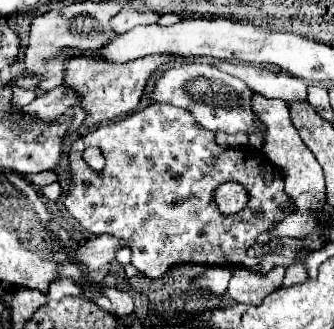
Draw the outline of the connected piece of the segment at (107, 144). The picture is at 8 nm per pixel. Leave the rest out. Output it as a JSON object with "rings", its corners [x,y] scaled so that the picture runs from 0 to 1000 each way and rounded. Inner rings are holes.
{"rings":[[[455,316],[455,322],[443,322],[443,328],[419,334],[419,340],[383,347],[383,353],[365,359],[359,371],[341,371],[341,377],[329,377],[329,383],[299,383],[299,389],[263,401],[257,413],[246,413],[240,426],[228,426],[228,432],[216,438],[216,456],[210,456],[210,511],[216,511],[216,559],[210,559],[204,590],[192,590],[192,626],[198,626],[198,638],[204,638],[269,711],[281,711],[281,717],[335,711],[335,717],[353,717],[353,723],[377,729],[383,748],[389,748],[389,760],[395,760],[395,802],[401,802],[413,821],[425,821],[425,827],[437,827],[443,839],[455,839],[455,845],[485,839],[485,833],[503,821],[503,809],[563,802],[563,796],[611,802],[611,809],[635,809],[635,802],[641,802],[641,809],[737,802],[737,809],[749,809],[749,815],[766,815],[766,809],[772,809],[772,790],[754,790],[754,784],[743,778],[743,754],[754,754],[754,748],[766,742],[766,723],[772,723],[778,705],[808,705],[808,699],[862,650],[862,638],[844,638],[844,632],[880,638],[868,596],[850,584],[850,547],[838,541],[832,511],[814,505],[808,486],[802,486],[778,456],[766,456],[766,450],[754,450],[754,444],[713,450],[713,456],[647,444],[641,401],[623,401],[617,389],[599,389],[599,377],[587,377],[587,365],[581,365],[566,337],[506,316]],[[263,444],[287,444],[287,450],[305,456],[305,468],[311,468],[311,480],[317,480],[317,505],[311,505],[305,517],[275,517],[275,511],[251,492],[246,468],[251,468],[251,456],[257,456]],[[671,553],[713,553],[713,559],[725,559],[725,565],[737,571],[737,584],[743,584],[743,620],[737,620],[737,632],[719,638],[713,650],[665,657],[665,650],[647,638],[647,620],[635,614],[641,571],[659,565],[659,559],[671,559]]]}

